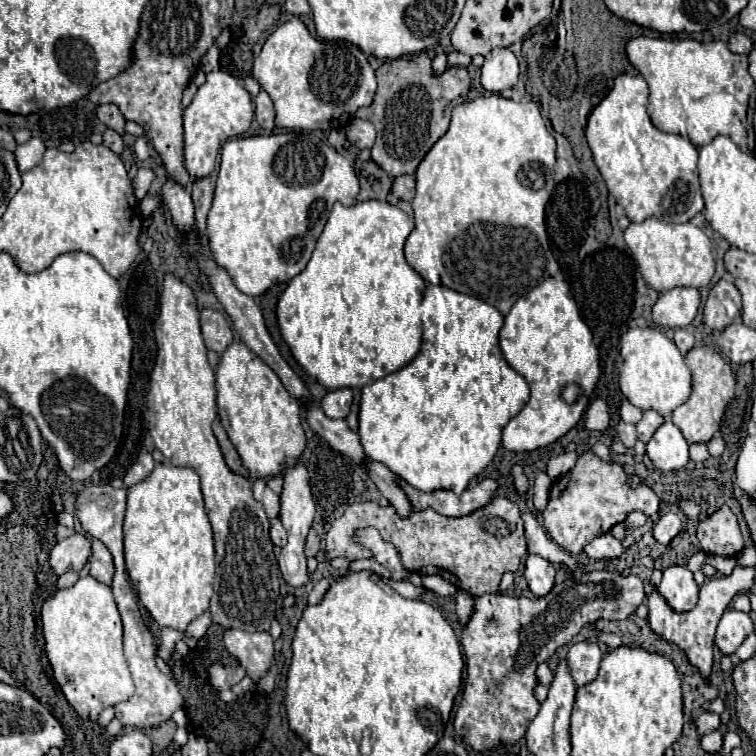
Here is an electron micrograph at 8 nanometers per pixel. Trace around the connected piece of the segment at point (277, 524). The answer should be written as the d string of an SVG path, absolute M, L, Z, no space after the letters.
M276 517L272 519L272 527L270 527L270 539L276 547L284 547L286 545L286 529L282 527L282 521Z

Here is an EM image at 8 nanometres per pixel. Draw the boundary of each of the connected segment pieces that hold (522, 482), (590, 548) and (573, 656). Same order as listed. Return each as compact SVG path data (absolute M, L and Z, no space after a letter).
M514 465L511 469L511 473L514 477L514 483L519 493L525 498L529 489L528 479L524 474L523 467L520 465Z
M604 533L584 547L584 555L590 559L614 559L620 557L624 551L626 549L616 537L612 537L612 533Z
M590 641L572 645L566 655L570 675L578 687L596 679L600 661L602 661L602 651L600 651L598 643L590 643Z

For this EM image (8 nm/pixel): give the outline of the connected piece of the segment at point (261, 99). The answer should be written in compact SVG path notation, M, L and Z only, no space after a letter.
M260 91L254 97L254 105L256 105L256 121L260 123L260 127L264 127L266 131L274 129L274 105L272 99L266 95L266 91Z

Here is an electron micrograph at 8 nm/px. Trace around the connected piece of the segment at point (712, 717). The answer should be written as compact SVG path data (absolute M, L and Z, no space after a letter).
M704 711L698 719L696 719L696 725L698 725L698 733L702 735L702 731L714 731L720 727L720 717L718 713L712 713L712 711Z

